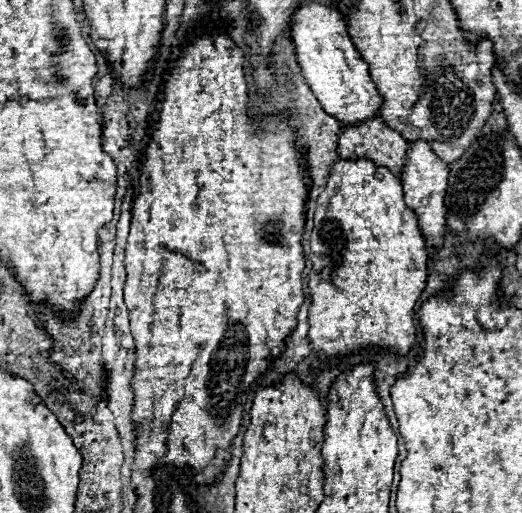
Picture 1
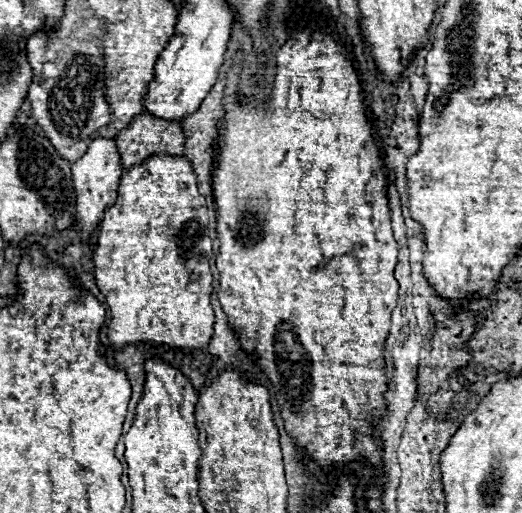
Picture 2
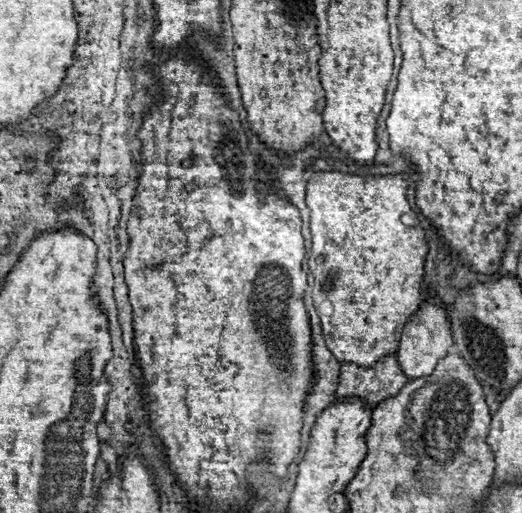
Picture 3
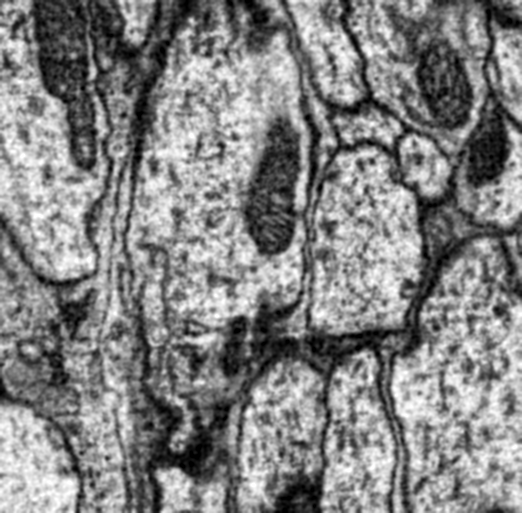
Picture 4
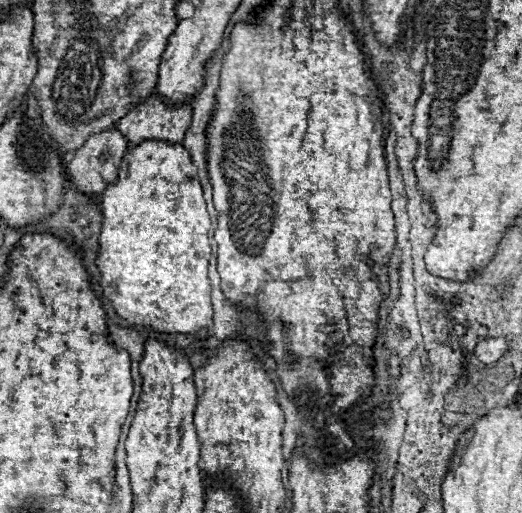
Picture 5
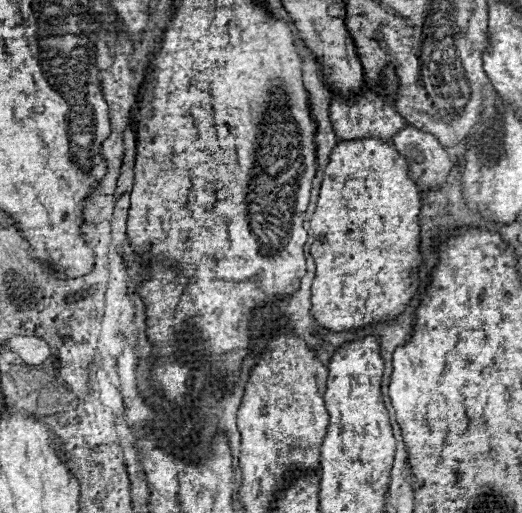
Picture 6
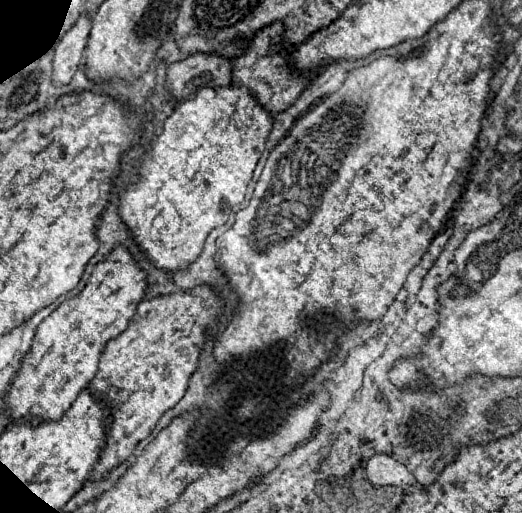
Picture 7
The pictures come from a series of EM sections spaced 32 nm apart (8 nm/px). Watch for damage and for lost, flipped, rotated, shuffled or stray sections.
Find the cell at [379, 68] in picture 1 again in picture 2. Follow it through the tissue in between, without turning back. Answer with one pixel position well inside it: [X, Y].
[104, 50]

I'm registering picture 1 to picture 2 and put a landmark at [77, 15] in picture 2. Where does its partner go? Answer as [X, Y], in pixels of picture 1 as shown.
[444, 15]

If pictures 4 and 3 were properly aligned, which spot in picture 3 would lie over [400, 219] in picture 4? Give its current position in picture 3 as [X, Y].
[399, 292]

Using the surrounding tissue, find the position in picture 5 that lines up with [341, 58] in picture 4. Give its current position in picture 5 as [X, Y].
[180, 58]

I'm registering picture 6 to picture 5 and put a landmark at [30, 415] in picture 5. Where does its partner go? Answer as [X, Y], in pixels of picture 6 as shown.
[491, 415]

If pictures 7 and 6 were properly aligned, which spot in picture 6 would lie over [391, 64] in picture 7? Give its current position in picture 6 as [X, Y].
[276, 24]

